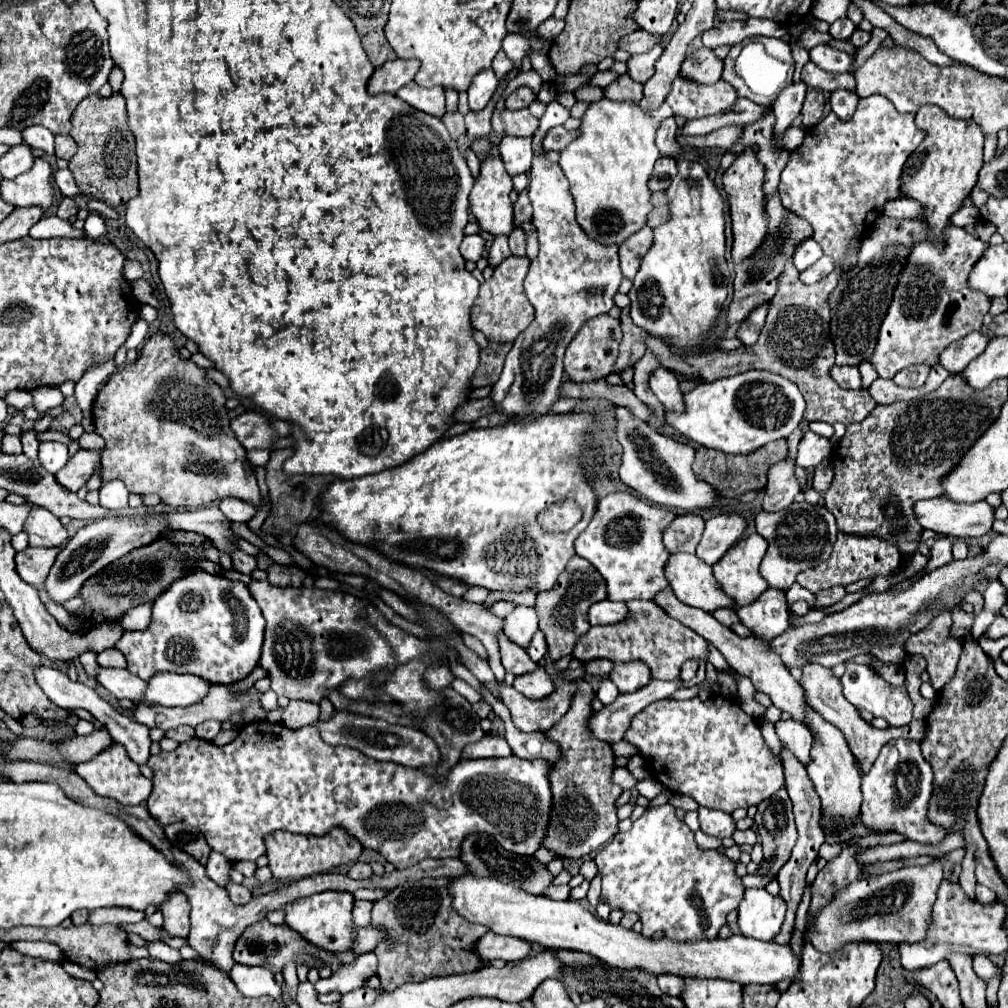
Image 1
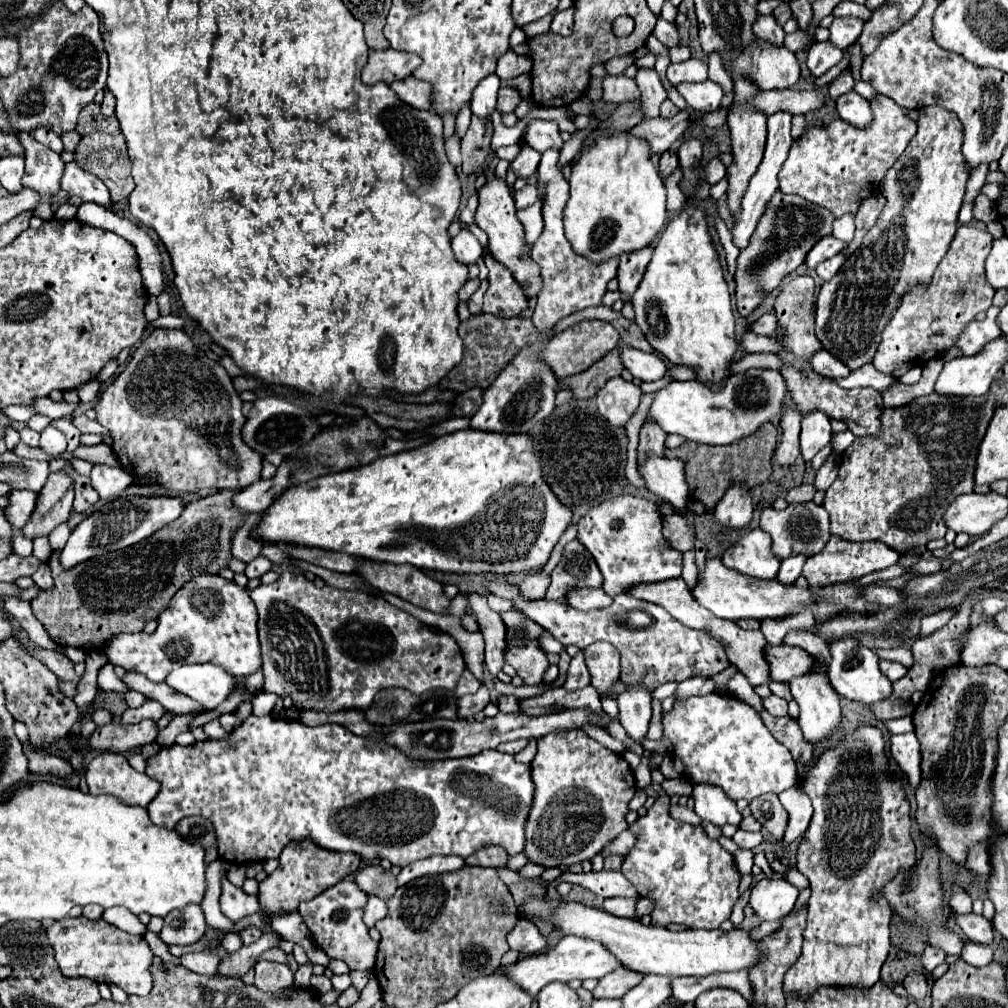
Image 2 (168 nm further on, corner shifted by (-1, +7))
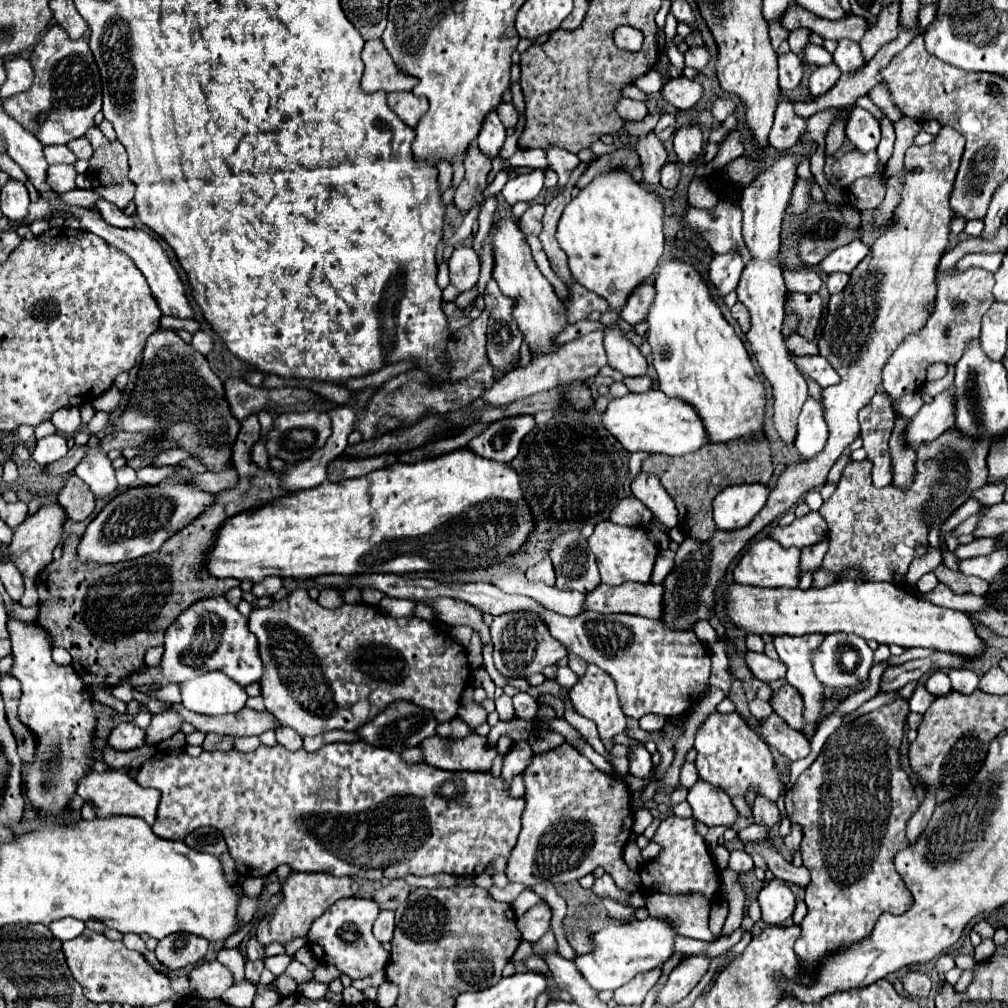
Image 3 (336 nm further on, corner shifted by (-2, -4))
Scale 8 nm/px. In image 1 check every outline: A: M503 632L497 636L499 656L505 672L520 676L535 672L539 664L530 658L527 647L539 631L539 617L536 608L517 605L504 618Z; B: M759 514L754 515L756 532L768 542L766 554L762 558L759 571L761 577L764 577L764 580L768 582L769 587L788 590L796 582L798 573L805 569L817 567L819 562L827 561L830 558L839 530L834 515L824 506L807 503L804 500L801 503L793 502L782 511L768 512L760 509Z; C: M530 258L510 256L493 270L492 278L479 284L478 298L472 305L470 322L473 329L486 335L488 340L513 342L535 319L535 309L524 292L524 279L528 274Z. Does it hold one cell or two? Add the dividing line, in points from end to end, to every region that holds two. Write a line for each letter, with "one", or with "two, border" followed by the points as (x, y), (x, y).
A: two, border (504, 632), (509, 640), (526, 649)
B: one
C: one

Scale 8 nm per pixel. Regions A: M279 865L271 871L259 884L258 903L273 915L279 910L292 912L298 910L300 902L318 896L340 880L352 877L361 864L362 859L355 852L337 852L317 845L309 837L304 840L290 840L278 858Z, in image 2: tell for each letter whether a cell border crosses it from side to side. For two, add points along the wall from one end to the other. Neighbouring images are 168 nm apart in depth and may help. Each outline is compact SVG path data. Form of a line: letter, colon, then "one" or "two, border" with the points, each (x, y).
A: one

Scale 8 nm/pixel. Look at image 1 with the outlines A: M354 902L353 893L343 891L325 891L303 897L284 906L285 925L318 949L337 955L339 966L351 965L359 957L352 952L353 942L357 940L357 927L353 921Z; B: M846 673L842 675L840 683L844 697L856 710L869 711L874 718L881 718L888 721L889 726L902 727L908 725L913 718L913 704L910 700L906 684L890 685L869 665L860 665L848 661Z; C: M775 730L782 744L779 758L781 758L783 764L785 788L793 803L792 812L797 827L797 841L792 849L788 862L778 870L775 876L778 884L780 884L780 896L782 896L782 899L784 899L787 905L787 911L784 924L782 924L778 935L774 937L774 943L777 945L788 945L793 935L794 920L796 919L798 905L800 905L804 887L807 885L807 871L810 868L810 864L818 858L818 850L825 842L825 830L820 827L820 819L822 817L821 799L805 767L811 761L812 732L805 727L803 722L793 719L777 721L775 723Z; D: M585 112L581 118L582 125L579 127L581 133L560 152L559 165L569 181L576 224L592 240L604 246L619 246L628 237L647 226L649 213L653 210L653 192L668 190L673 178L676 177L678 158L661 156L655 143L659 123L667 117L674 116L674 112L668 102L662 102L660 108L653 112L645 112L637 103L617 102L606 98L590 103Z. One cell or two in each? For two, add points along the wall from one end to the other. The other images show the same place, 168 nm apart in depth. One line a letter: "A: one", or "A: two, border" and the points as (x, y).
A: one
B: one
C: two, border (782, 744), (793, 755), (804, 766)
D: two, border (660, 155), (654, 163), (652, 174), (647, 182), (653, 191)

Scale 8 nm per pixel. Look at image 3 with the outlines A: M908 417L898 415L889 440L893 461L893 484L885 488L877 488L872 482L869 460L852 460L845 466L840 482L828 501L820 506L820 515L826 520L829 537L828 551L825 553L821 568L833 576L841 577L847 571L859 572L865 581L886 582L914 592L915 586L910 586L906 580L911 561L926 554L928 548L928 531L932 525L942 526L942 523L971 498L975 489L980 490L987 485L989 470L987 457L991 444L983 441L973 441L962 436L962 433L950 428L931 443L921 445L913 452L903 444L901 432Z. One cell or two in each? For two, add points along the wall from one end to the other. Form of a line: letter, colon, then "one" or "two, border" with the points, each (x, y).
A: two, border (916, 452), (915, 473), (909, 488), (902, 490), (893, 484)

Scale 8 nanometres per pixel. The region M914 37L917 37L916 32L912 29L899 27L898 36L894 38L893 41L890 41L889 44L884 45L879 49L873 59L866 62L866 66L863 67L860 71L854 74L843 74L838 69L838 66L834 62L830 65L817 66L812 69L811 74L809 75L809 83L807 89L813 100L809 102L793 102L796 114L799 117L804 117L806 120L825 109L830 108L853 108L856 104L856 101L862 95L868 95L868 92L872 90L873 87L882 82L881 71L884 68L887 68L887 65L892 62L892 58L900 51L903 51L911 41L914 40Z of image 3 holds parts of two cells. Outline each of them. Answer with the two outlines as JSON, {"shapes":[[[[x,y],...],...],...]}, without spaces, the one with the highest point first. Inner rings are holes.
{"shapes":[[[[899,27],[898,36],[894,38],[893,41],[890,41],[889,44],[884,45],[879,49],[878,53],[876,53],[873,59],[866,62],[866,66],[863,67],[860,71],[854,74],[843,74],[838,78],[837,85],[834,85],[834,88],[829,89],[829,92],[823,93],[821,97],[813,98],[809,102],[793,102],[796,114],[799,117],[804,117],[806,120],[814,115],[814,113],[818,113],[825,109],[830,108],[853,108],[856,104],[856,101],[862,95],[868,95],[868,92],[872,90],[873,87],[880,84],[882,82],[881,79],[881,71],[884,68],[887,68],[887,65],[892,62],[892,58],[900,51],[903,51],[911,41],[914,40],[914,37],[917,37],[916,32],[912,29]]],[[[834,62],[830,65],[817,66],[812,69],[809,75],[807,89],[812,98],[821,97],[823,93],[829,92],[829,89],[837,85],[838,78],[842,76],[838,66]]]]}

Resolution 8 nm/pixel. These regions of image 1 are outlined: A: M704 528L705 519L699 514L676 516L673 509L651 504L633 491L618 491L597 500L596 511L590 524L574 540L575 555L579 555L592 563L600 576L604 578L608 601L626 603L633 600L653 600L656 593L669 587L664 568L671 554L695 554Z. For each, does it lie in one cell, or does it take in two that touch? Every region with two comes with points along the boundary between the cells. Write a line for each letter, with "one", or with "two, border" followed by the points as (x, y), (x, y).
A: two, border (676, 516), (662, 534), (663, 544), (670, 554)

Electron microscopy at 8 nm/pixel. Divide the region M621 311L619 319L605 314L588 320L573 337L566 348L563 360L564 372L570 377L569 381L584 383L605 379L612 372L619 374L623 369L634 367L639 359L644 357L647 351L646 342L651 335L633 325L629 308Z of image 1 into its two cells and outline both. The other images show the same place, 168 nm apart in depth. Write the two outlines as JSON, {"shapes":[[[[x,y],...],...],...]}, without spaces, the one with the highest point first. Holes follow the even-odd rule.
{"shapes":[[[[629,308],[621,310],[620,325],[623,338],[619,346],[618,357],[614,364],[615,373],[620,373],[623,369],[634,367],[636,363],[644,357],[647,351],[646,342],[651,338],[643,329],[633,325],[630,318]]],[[[605,314],[588,320],[587,324],[579,329],[579,332],[576,333],[566,348],[563,366],[564,372],[570,377],[569,381],[584,383],[600,380],[615,372],[614,364],[618,357],[622,338],[623,333],[619,319],[614,319]]]]}

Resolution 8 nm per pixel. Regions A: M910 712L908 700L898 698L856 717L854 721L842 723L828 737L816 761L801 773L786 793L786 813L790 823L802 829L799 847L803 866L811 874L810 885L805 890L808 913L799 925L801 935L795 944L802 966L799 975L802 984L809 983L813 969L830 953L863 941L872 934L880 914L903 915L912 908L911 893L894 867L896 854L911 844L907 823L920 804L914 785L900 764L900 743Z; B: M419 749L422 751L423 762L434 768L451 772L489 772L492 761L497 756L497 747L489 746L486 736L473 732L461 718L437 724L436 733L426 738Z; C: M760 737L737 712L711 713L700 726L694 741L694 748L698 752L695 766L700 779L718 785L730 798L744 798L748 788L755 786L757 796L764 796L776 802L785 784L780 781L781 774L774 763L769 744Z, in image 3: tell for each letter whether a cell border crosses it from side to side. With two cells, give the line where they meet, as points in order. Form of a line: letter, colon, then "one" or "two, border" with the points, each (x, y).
A: one
B: two, border (472, 732), (461, 738), (442, 737), (435, 734)
C: one

